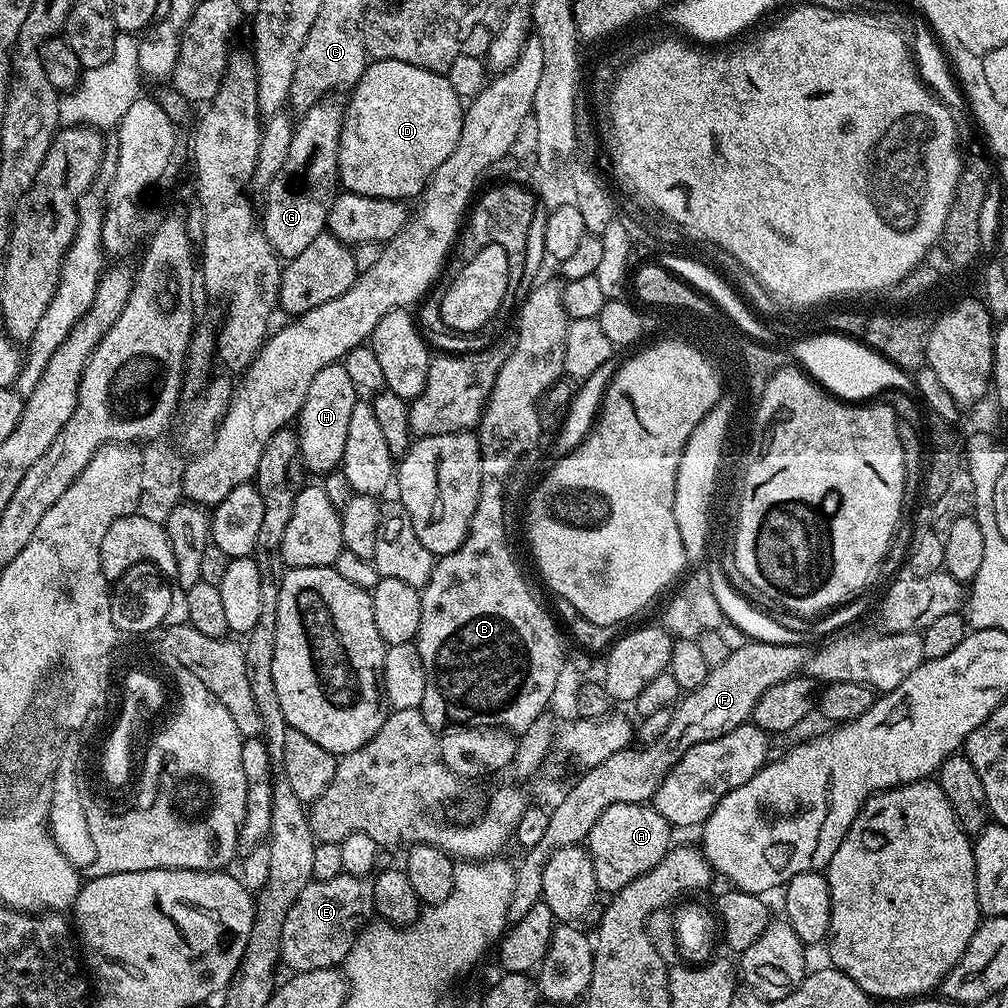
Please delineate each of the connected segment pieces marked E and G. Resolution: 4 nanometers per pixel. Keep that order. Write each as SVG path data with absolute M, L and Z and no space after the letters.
M345 874L329 880L312 880L278 928L281 961L288 963L293 973L343 965L352 943L369 919L367 916L371 917L373 912L371 879Z
M325 98L295 121L290 154L286 154L282 170L278 170L274 182L268 187L263 201L264 212L262 208L264 237L281 258L302 254L302 250L325 231L328 211L338 192L338 146L343 118L344 108L336 105L332 98Z

